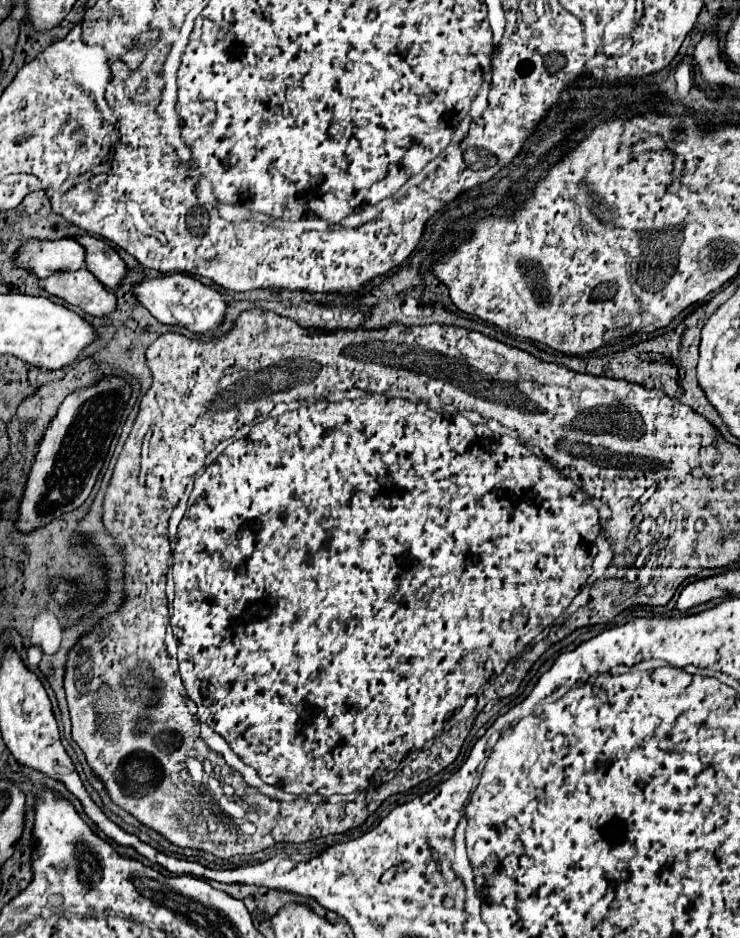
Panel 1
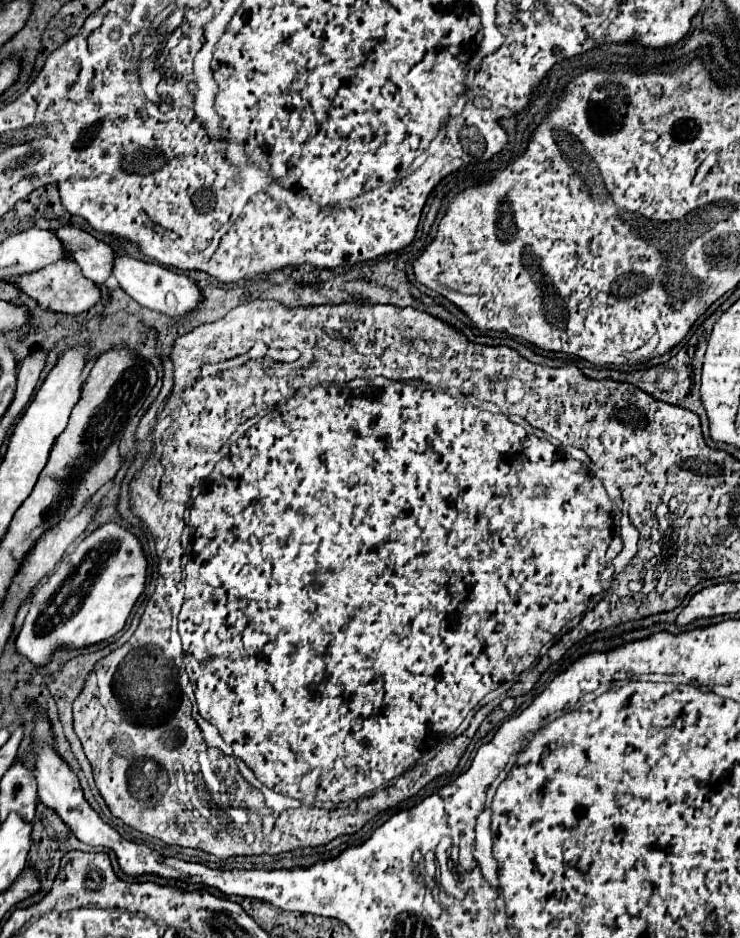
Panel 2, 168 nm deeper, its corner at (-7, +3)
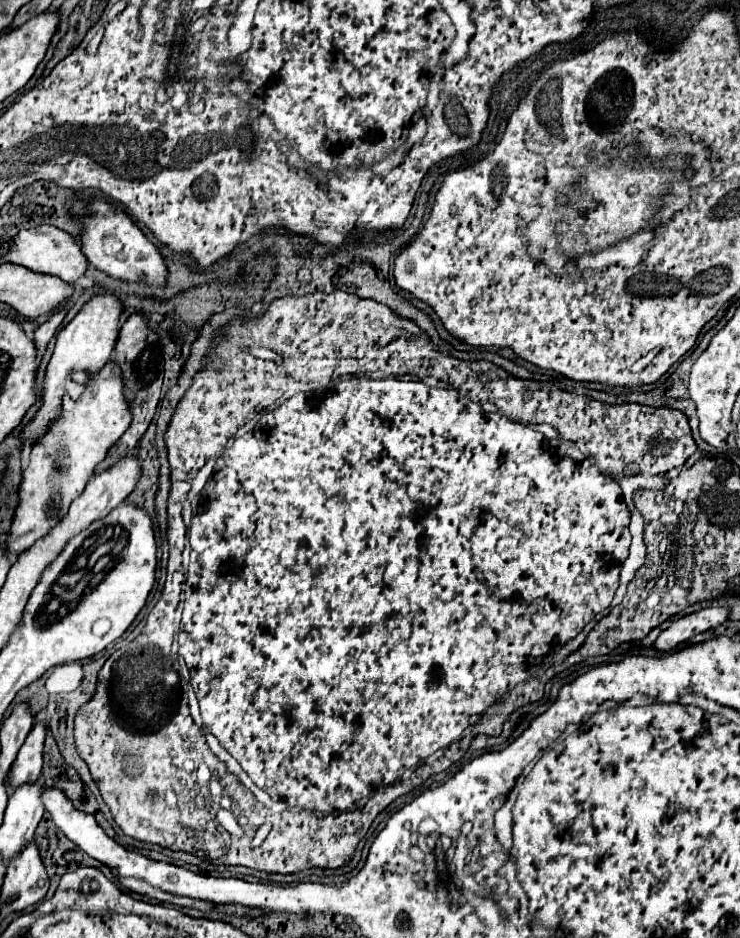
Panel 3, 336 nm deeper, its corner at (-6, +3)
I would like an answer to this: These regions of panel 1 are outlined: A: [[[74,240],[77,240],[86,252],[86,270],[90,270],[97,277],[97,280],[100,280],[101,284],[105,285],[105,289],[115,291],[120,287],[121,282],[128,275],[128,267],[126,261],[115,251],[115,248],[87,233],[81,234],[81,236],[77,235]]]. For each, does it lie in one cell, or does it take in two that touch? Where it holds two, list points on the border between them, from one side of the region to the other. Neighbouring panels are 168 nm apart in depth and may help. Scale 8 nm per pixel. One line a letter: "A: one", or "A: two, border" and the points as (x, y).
A: one

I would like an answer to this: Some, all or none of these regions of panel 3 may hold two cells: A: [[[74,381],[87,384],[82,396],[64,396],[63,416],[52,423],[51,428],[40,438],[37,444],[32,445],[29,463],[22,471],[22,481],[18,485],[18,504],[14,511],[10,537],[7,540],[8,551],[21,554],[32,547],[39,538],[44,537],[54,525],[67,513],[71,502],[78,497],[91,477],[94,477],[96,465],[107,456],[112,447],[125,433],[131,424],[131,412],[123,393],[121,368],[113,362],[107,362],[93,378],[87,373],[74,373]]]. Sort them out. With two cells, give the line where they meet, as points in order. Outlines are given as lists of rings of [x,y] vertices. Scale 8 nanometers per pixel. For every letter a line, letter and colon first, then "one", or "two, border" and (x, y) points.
A: one

